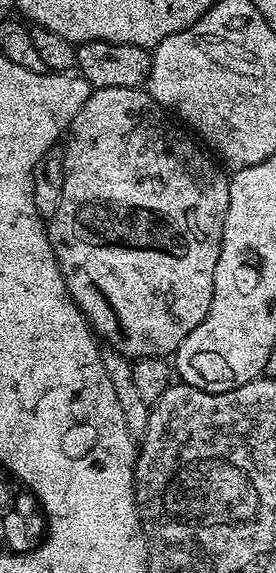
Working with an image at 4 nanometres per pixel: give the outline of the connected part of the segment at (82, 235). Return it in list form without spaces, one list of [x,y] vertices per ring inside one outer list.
[[[99,87],[91,90],[88,101],[80,105],[80,113],[76,113],[76,117],[70,122],[70,130],[64,136],[64,189],[60,193],[60,205],[48,221],[50,244],[58,268],[62,270],[62,276],[68,285],[68,293],[85,315],[95,336],[105,346],[119,351],[131,361],[144,357],[173,356],[184,337],[188,337],[188,333],[192,333],[192,329],[196,329],[196,325],[200,325],[200,321],[208,317],[208,309],[212,305],[214,270],[220,257],[224,221],[228,213],[230,180],[227,172],[222,172],[217,167],[219,164],[189,134],[181,135],[170,124],[169,118],[171,116],[142,87]]]

